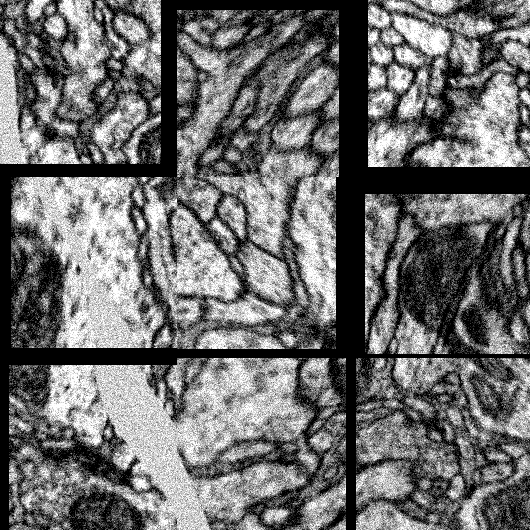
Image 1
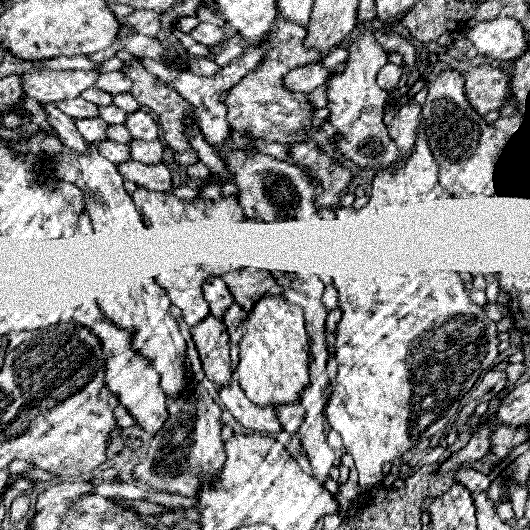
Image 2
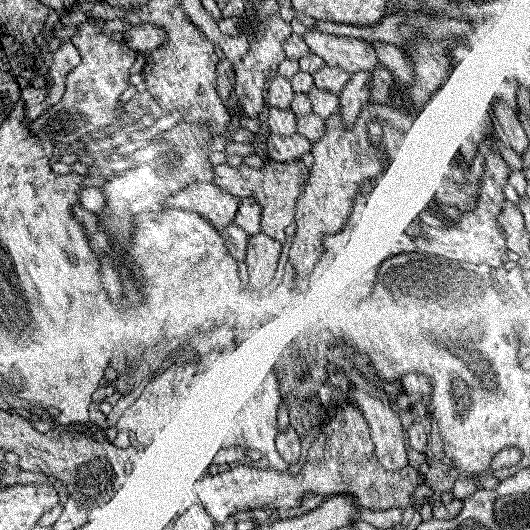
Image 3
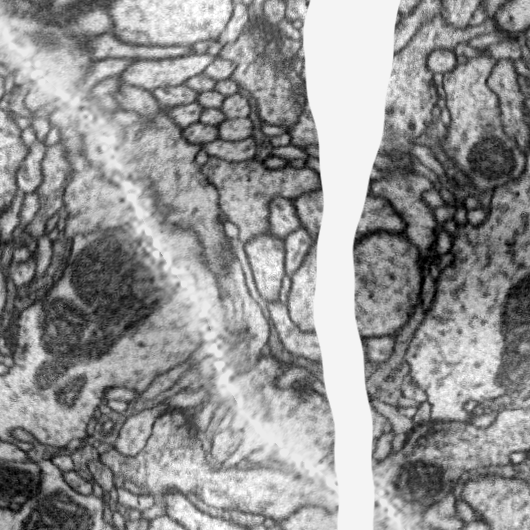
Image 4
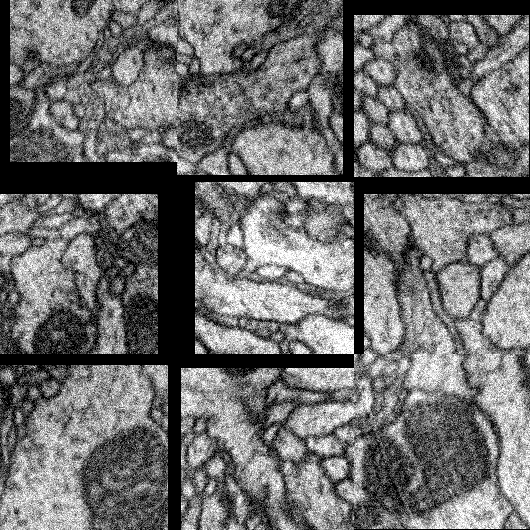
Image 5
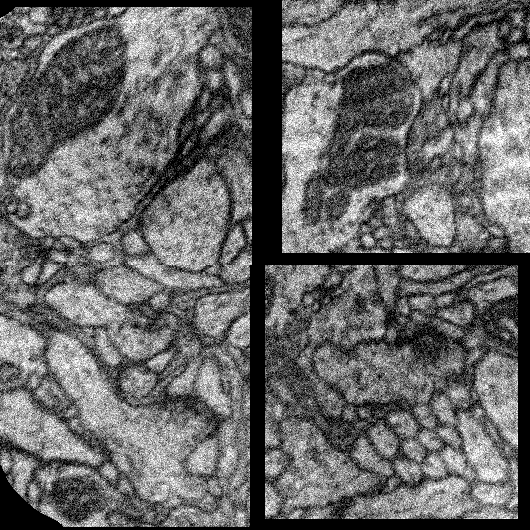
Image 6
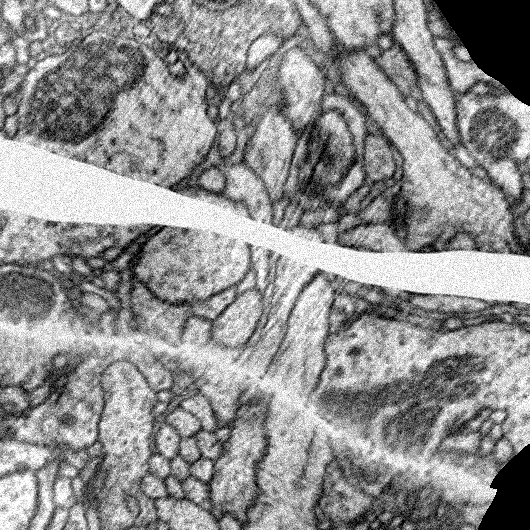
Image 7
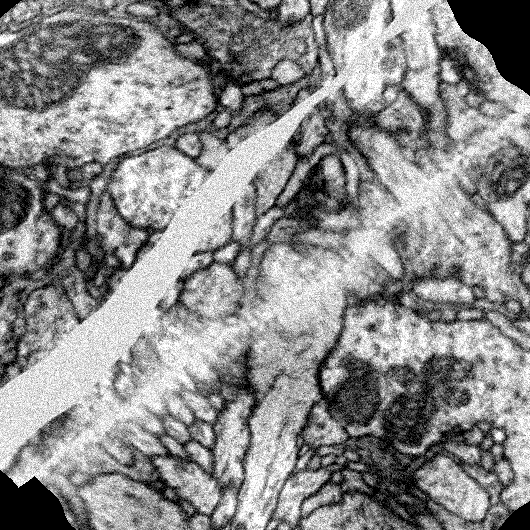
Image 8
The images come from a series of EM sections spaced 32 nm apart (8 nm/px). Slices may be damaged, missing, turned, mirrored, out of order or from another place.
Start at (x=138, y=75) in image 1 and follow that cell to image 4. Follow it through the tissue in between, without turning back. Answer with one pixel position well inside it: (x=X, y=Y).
(x=406, y=87)

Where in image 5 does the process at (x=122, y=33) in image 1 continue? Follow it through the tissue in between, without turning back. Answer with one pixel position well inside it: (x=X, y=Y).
(x=11, y=245)

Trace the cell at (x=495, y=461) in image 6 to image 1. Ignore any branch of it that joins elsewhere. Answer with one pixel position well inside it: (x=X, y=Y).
(x=431, y=41)

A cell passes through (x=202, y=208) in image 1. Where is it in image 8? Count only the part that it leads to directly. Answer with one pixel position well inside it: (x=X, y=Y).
(x=113, y=234)

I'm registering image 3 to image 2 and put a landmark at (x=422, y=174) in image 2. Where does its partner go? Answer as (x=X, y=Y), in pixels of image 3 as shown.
(x=3, y=146)

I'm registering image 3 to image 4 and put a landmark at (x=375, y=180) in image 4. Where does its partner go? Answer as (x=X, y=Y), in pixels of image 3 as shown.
(x=208, y=169)

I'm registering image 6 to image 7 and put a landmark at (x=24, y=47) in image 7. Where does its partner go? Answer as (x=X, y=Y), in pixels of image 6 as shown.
(x=30, y=29)

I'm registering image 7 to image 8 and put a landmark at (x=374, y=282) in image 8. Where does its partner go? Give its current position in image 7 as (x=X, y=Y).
(x=360, y=299)

